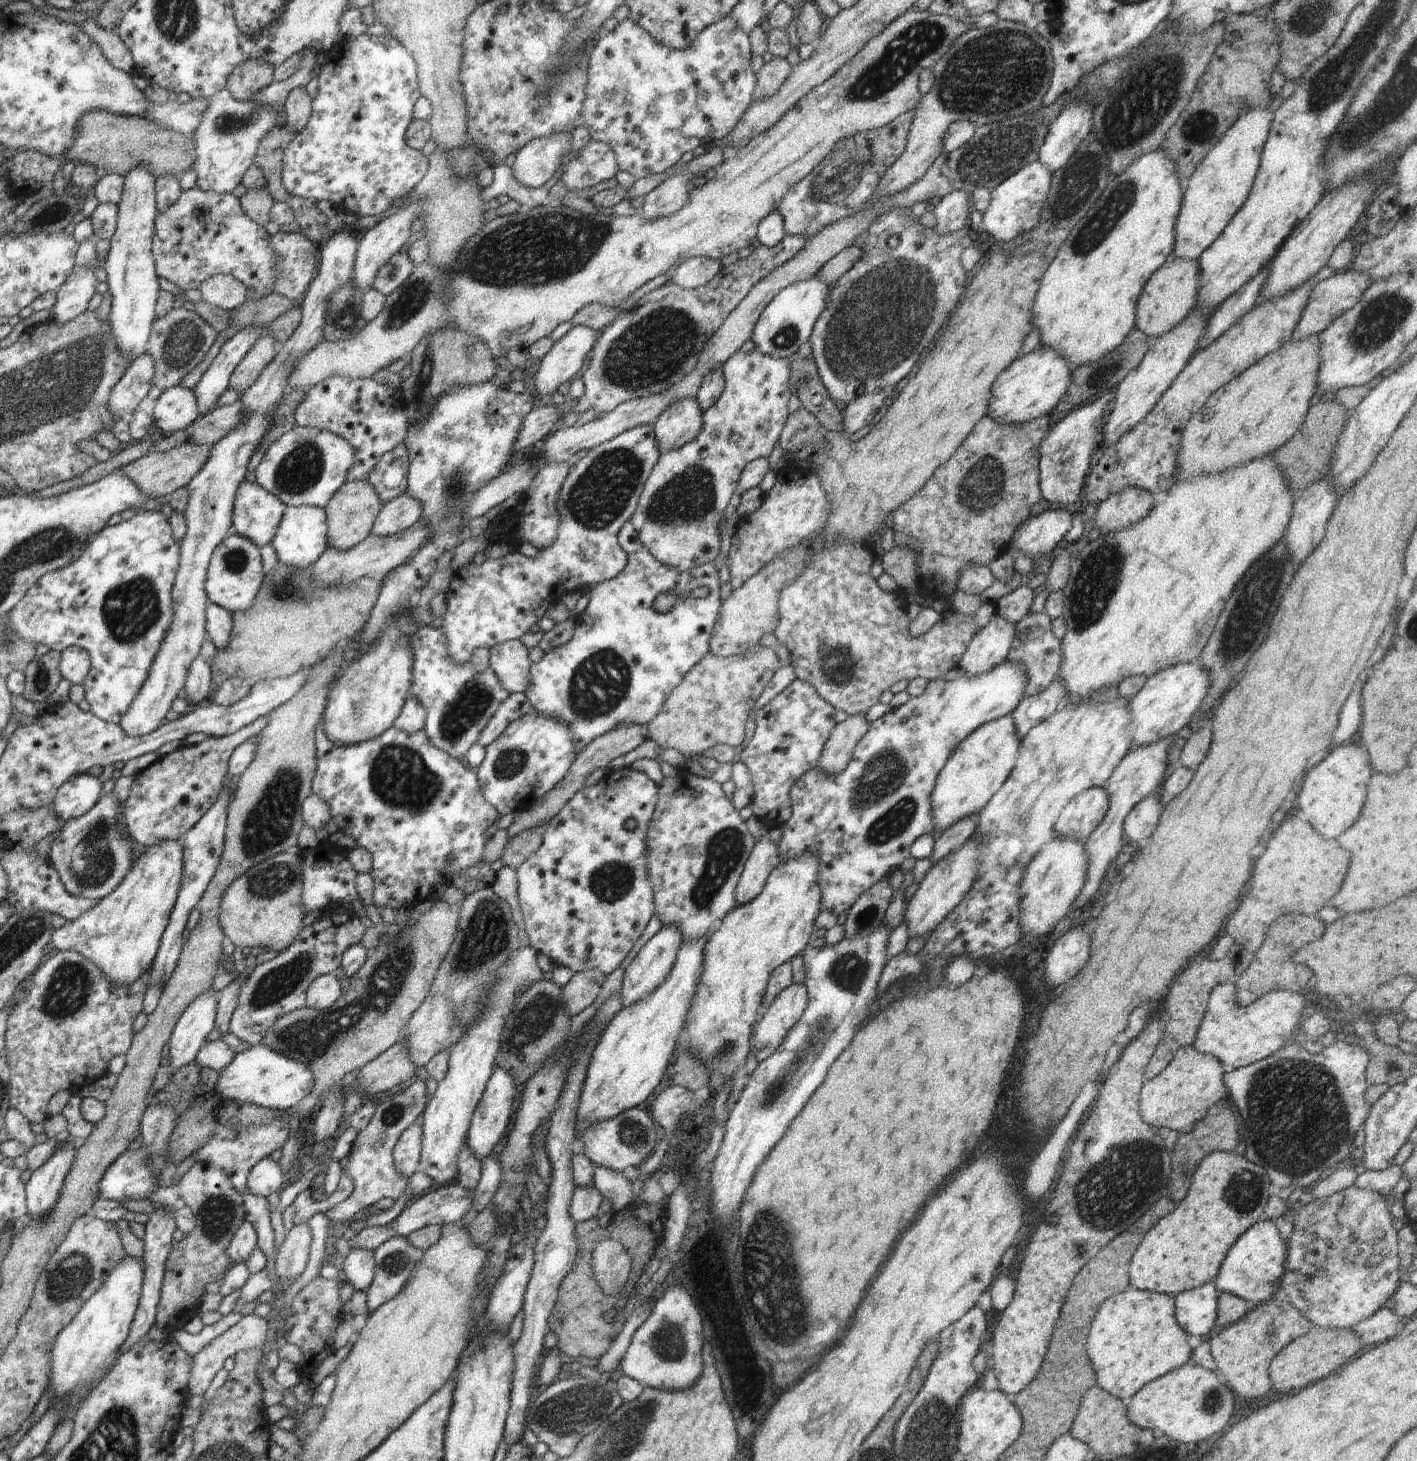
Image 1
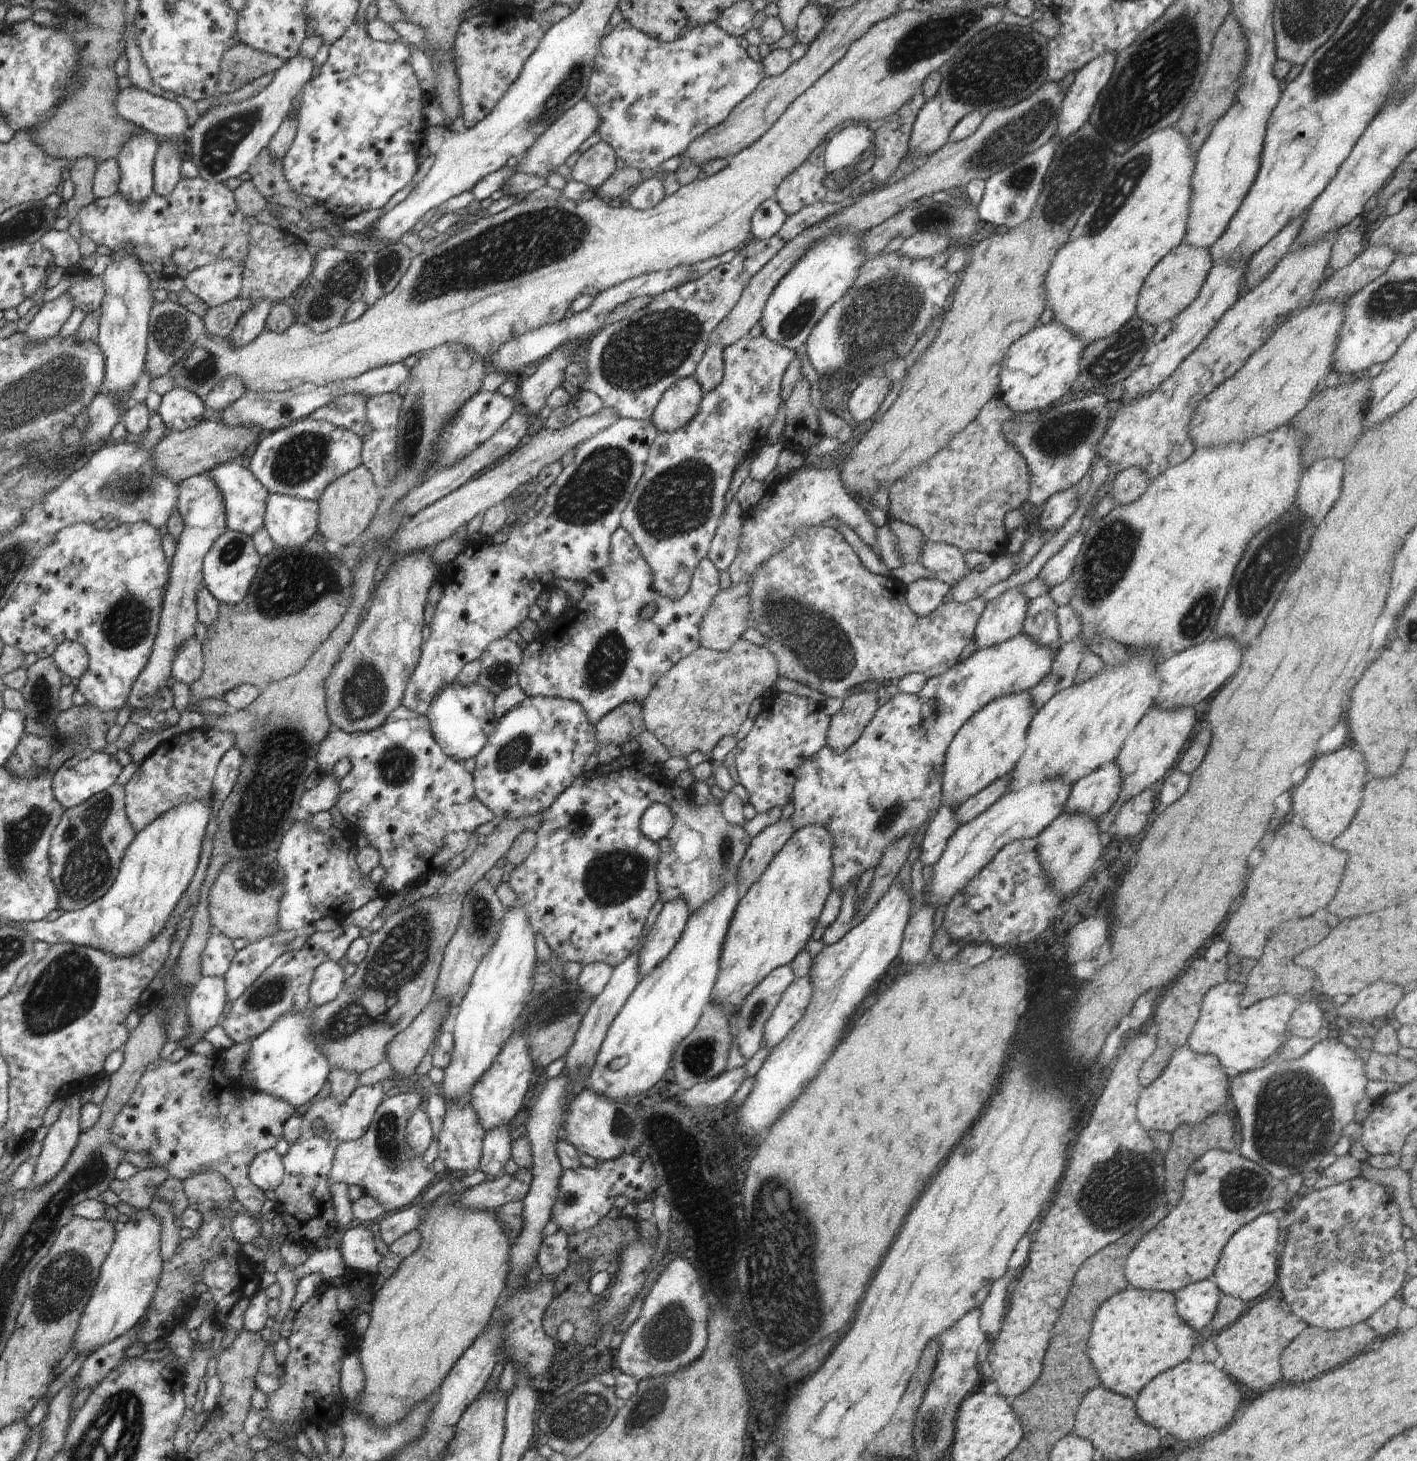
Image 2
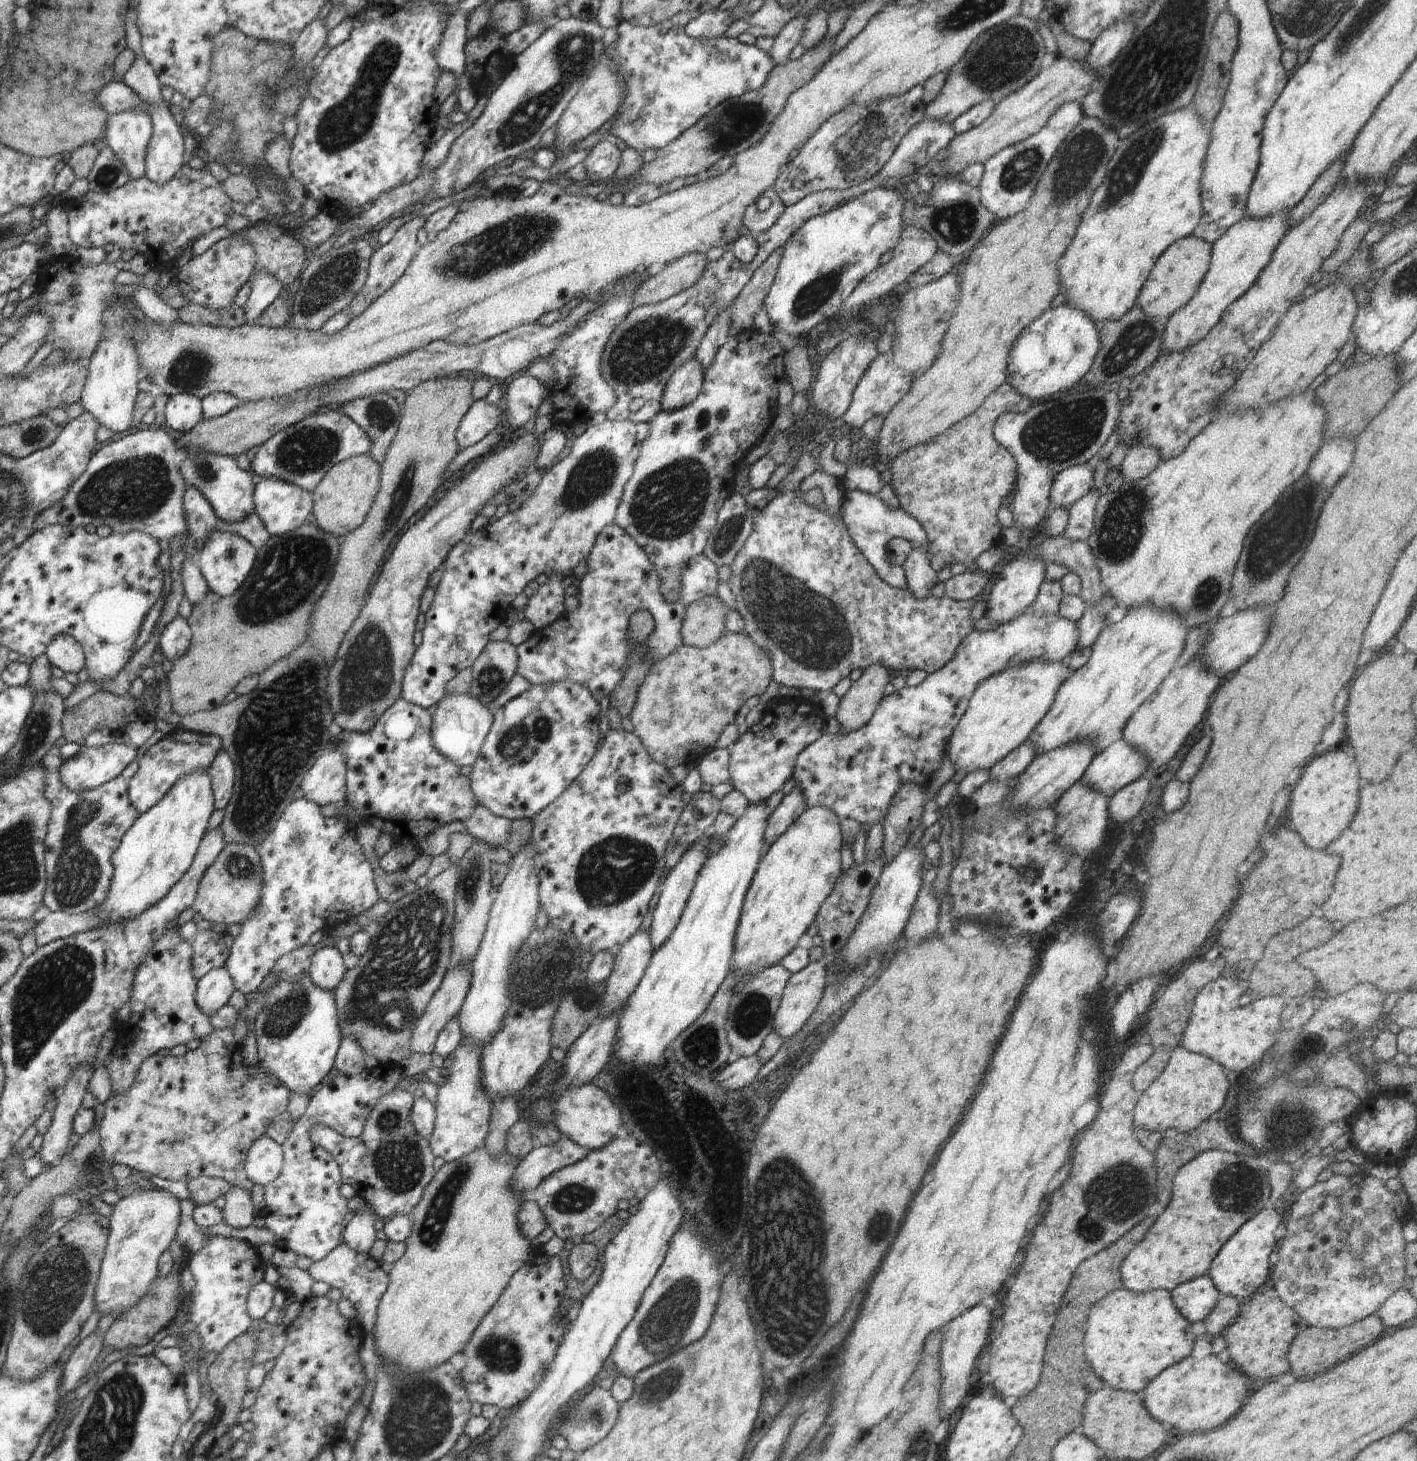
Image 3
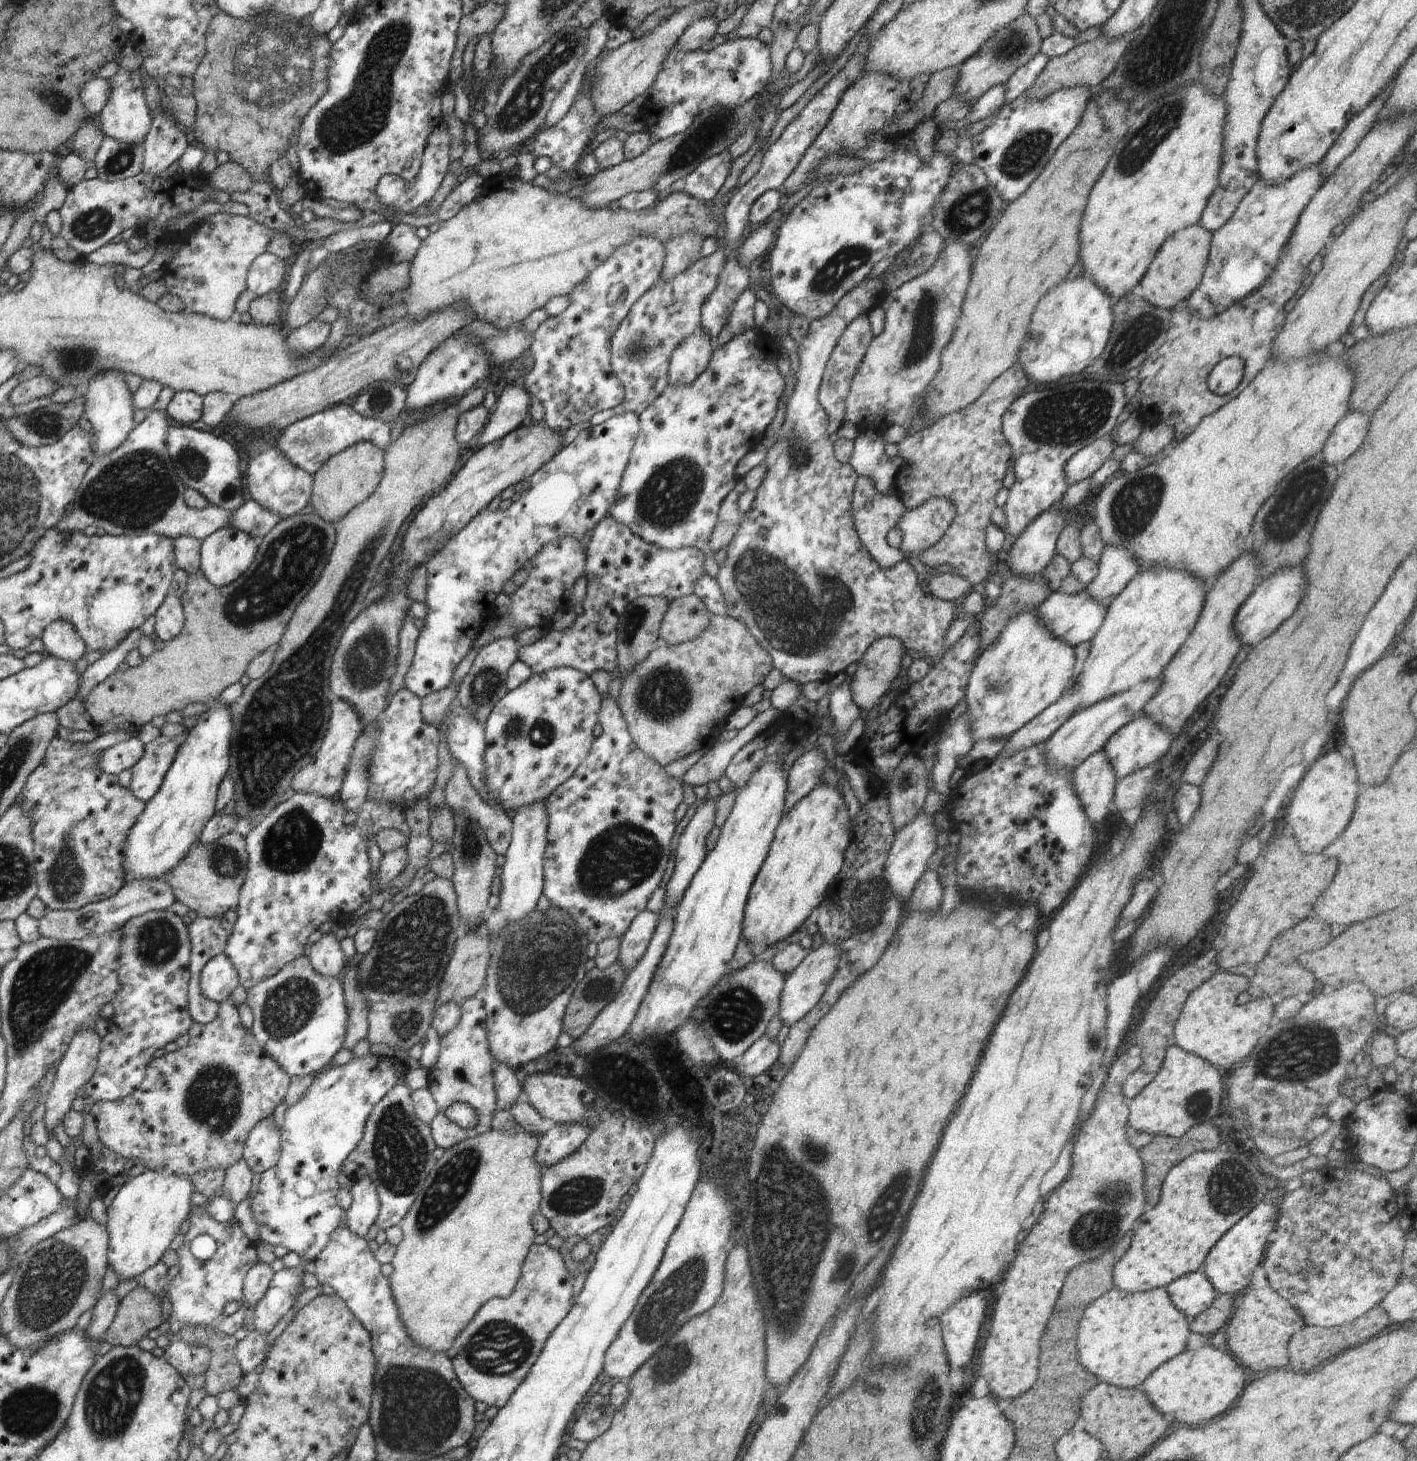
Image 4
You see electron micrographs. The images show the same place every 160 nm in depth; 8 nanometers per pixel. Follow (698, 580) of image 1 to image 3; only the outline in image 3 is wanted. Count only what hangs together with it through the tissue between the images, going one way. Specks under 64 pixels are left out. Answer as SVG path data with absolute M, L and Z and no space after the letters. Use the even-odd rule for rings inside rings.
M617 525L606 526L598 536L596 544L588 556L588 570L580 580L578 609L572 614L564 614L566 622L558 620L556 626L534 632L532 640L538 640L534 654L530 654L528 644L517 647L517 674L524 676L530 685L548 682L576 682L590 690L590 694L600 702L612 693L614 686L622 680L628 668L626 656L630 652L646 654L650 665L670 652L683 646L680 626L684 620L684 610L688 604L717 595L718 570L705 555L694 556L688 560L680 574L680 598L668 602L662 596L662 582L652 566L648 554ZM638 610L648 610L655 619L655 629L644 646L630 646L628 618Z

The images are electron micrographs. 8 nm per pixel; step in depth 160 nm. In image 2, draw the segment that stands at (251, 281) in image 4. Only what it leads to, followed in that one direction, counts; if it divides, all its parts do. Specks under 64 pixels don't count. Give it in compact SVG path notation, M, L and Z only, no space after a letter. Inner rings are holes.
M270 299L254 300L254 302L255 305L238 319L228 338L234 347L243 347L253 343L265 329L267 316L274 302Z

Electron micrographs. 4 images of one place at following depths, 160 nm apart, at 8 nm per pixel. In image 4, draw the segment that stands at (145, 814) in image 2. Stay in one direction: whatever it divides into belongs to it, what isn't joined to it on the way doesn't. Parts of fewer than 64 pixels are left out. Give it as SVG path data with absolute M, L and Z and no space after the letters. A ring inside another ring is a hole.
M186 733L175 738L162 737L144 745L144 755L132 766L129 787L138 800L146 803L160 790L176 752L184 742Z

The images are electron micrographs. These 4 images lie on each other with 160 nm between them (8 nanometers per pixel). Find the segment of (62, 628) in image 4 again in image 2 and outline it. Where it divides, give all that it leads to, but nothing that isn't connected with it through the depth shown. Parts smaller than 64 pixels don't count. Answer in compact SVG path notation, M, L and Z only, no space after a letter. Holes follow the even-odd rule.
M76 642L61 643L52 654L57 668L71 679L80 679L87 672L89 657L87 651Z

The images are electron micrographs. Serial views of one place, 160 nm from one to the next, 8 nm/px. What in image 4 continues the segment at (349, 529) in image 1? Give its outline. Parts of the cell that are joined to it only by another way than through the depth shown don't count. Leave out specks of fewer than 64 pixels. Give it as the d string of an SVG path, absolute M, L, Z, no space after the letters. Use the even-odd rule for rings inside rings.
M358 442L339 454L334 454L332 458L328 458L313 477L310 502L314 513L328 523L332 523L334 520L338 520L340 523L352 508L364 503L364 500L368 500L382 480L384 453L384 450L380 450L372 442Z

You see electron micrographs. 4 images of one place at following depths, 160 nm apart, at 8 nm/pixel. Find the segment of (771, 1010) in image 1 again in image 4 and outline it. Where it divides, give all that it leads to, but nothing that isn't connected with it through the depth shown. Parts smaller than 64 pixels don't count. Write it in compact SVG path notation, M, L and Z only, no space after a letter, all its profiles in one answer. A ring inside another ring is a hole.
M824 942L820 947L811 949L808 956L800 962L798 968L788 974L784 980L779 1009L779 1016L783 1025L794 1026L800 1018L804 1018L812 1008L816 1007L822 994L826 991L827 985L832 980L832 976L838 970L840 957L840 948L834 942Z

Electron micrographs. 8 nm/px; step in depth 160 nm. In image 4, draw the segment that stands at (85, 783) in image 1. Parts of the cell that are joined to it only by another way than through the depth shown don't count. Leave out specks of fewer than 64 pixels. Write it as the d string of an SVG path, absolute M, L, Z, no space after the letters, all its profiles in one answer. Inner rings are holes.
M130 738L126 742L120 742L107 750L100 751L98 768L106 774L117 776L124 770L131 770L143 755L144 744L138 738Z

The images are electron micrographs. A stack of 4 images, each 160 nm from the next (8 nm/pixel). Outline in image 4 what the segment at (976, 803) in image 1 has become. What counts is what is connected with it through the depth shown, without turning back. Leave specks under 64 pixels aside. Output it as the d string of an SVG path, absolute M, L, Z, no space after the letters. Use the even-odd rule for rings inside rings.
M1036 609L1011 617L998 638L976 660L965 689L975 742L1009 738L1061 698L1076 677L1079 663L1074 648L1046 630Z

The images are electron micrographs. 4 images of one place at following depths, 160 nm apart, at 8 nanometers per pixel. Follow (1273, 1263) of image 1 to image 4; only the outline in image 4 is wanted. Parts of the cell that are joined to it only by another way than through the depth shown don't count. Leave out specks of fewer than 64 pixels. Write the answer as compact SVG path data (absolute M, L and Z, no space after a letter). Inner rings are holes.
M1260 1202L1216 1242L1204 1260L1202 1272L1218 1294L1234 1298L1248 1289L1254 1270L1264 1258L1268 1235L1276 1229L1278 1216L1279 1210L1275 1204Z

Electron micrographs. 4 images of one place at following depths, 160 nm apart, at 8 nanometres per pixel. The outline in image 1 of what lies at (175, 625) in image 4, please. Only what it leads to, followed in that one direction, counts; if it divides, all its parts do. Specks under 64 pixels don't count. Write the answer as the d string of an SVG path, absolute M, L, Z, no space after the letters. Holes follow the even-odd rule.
M199 655L186 674L184 686L189 695L188 701L191 707L195 707L211 700L213 693L213 682L211 678L211 668L209 663Z

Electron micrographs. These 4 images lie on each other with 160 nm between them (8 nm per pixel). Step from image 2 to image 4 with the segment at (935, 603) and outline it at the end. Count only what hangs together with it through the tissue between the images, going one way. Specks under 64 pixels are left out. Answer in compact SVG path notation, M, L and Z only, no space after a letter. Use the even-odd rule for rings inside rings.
M928 498L918 508L907 509L898 518L903 533L901 545L905 559L919 558L948 531L956 508L948 498Z

